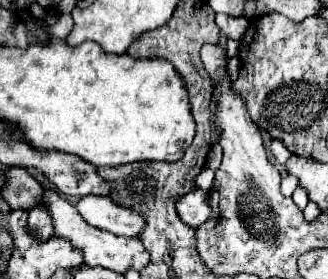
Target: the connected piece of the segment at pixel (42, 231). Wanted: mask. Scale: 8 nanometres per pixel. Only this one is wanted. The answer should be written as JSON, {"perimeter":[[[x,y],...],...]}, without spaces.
{"perimeter":[[[35,206],[33,210],[29,210],[29,226],[31,230],[35,230],[37,238],[47,240],[51,238],[53,226],[51,226],[51,214],[47,214],[47,210],[43,210],[43,206]]]}

